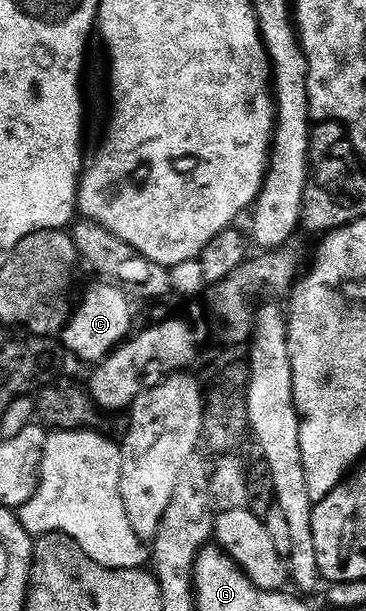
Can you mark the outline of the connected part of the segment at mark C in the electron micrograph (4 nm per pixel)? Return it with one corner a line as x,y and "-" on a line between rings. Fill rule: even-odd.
95,283
83,297
79,306
74,306
73,312
67,318
61,338
62,348
80,357
83,361
98,363
104,357
115,352
124,341
128,340
131,329
131,305
127,302
128,294
114,283
-
131,329
131,330
130,330
-
128,332
128,333
127,333

